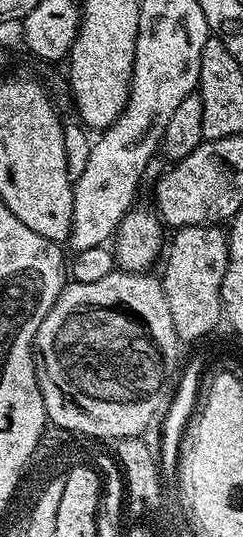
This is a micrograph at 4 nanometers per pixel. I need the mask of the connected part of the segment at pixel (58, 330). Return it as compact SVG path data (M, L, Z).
M115 271L104 275L96 283L70 283L62 290L62 294L56 299L56 303L44 315L44 323L40 323L38 334L34 336L34 367L38 370L38 386L44 399L46 415L51 426L59 425L65 432L83 432L91 434L96 439L113 439L115 437L140 437L147 431L146 428L154 421L154 416L163 412L168 401L168 390L172 385L178 365L178 348L180 342L176 335L176 329L172 327L172 311L168 311L168 299L162 290L161 280L157 276L150 277L149 272L127 273Z

